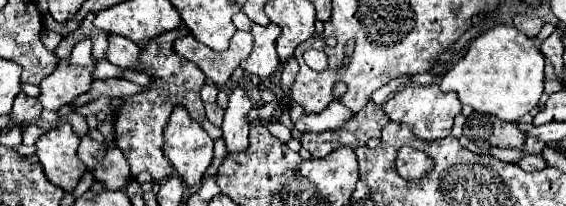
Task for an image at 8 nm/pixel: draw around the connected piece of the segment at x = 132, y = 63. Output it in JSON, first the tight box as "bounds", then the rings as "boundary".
{"bounds":[107,34,141,70],"boundary":[[[110,34],[107,60],[121,68],[137,70],[141,66],[141,48],[133,40],[127,40],[117,34]]]}

